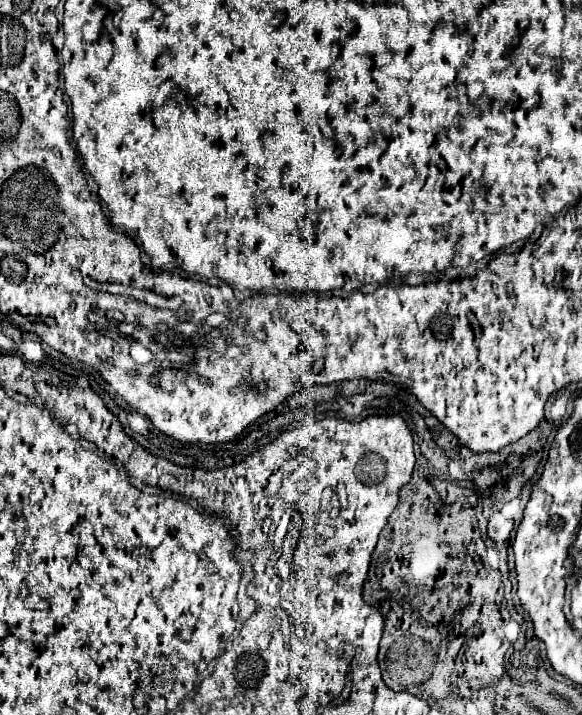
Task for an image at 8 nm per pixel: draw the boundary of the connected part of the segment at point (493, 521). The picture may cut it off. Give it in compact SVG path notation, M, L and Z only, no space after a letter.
M494 513L488 519L488 537L492 541L506 541L510 531L512 531L512 521L504 519L500 513Z

